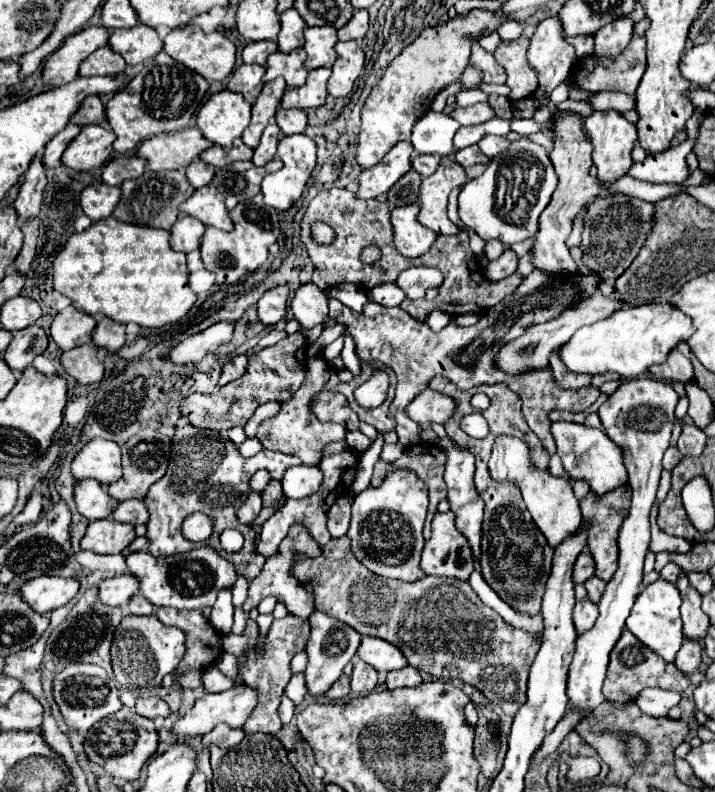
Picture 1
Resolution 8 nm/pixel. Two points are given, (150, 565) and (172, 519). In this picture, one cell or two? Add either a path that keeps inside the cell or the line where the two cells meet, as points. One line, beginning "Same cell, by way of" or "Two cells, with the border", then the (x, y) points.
Two cells, with the border (148, 551), (150, 554), (152, 554), (152, 556), (166, 557), (169, 555), (181, 554), (193, 550), (193, 547), (195, 545)

